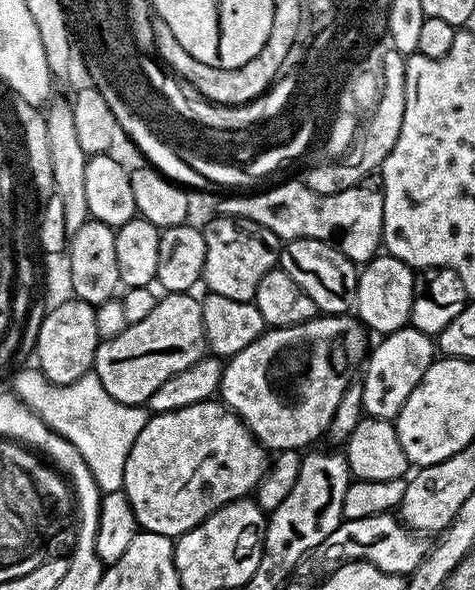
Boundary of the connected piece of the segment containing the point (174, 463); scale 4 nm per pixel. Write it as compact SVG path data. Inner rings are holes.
M210 400L175 412L153 414L143 432L139 432L131 452L127 452L121 489L127 500L131 500L131 512L135 512L135 520L141 530L176 540L219 508L250 497L264 478L269 463L265 447L241 423L241 417L220 401Z

